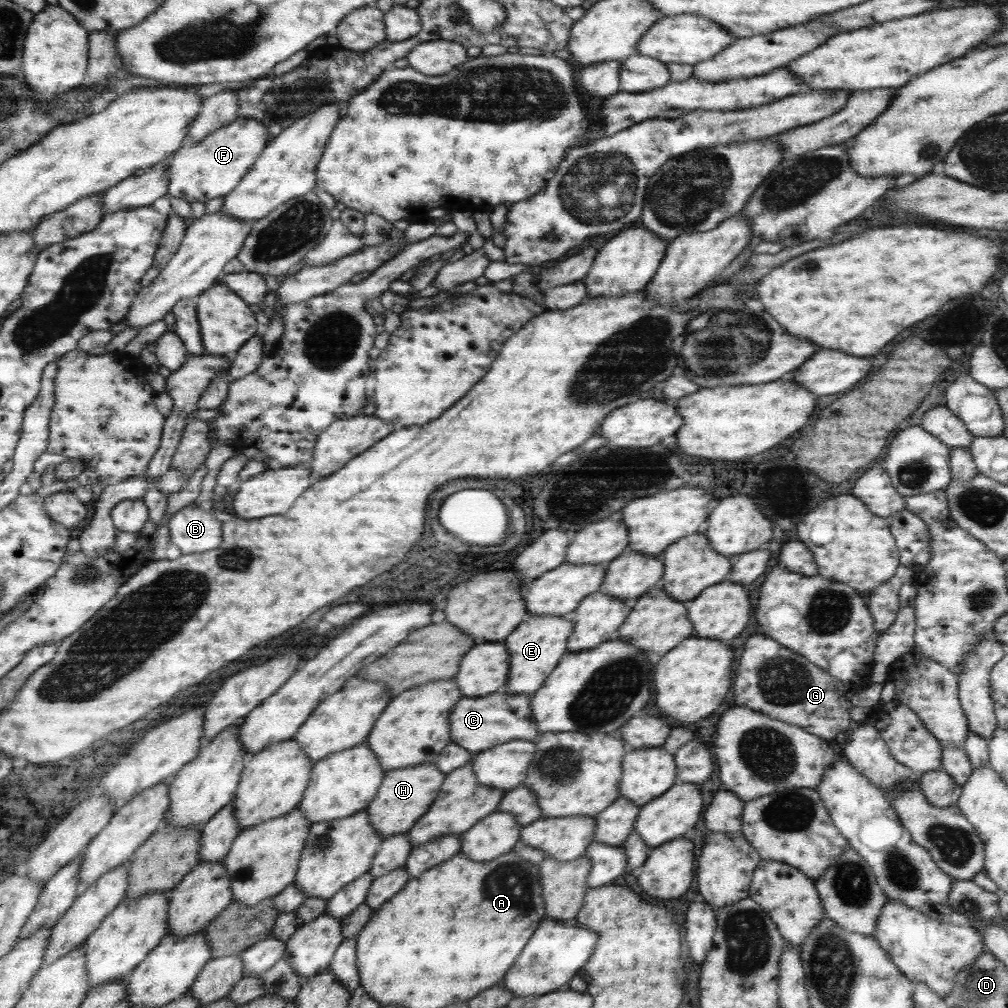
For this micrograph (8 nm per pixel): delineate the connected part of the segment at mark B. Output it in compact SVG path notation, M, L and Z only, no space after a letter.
M187 505L180 508L167 522L169 540L177 546L181 555L213 550L222 540L222 524L211 513L207 505Z

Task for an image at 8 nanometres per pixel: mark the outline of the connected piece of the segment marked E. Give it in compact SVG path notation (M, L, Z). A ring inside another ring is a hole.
M528 615L501 641L508 652L506 692L529 697L566 653L566 642L572 631L572 620L563 615Z

